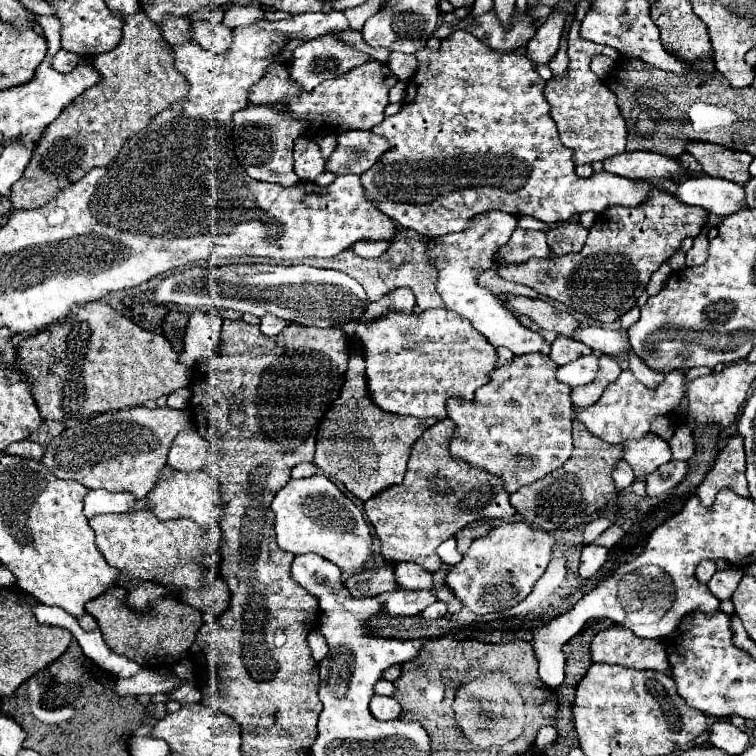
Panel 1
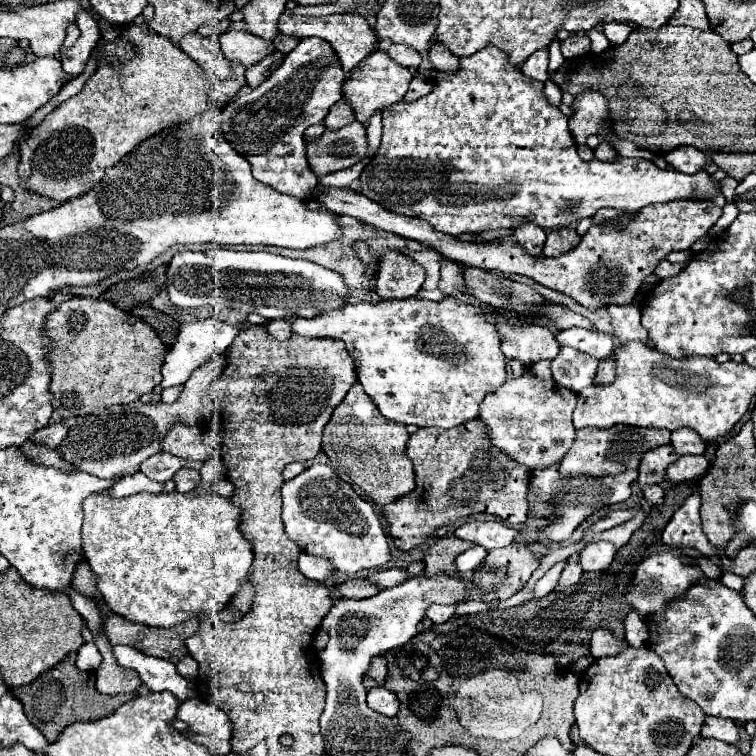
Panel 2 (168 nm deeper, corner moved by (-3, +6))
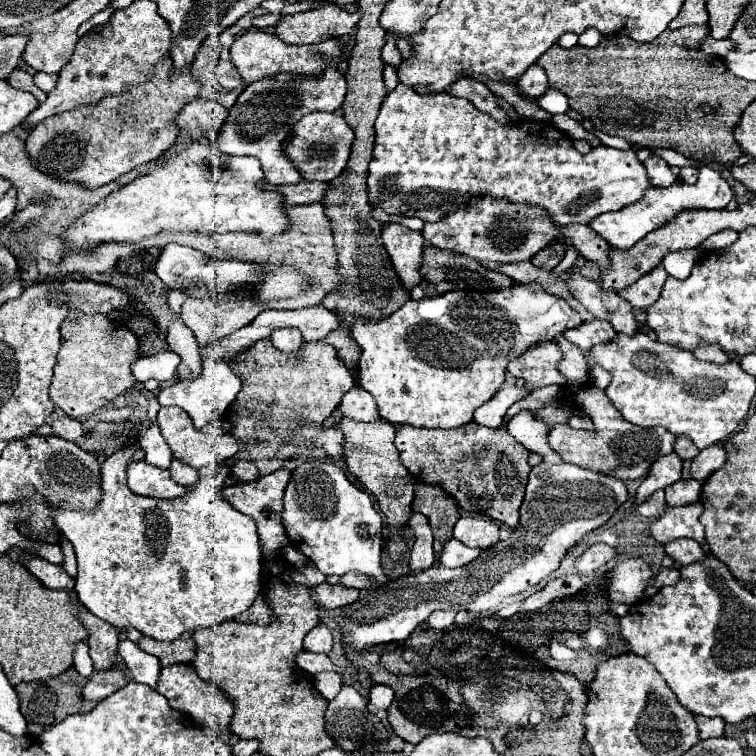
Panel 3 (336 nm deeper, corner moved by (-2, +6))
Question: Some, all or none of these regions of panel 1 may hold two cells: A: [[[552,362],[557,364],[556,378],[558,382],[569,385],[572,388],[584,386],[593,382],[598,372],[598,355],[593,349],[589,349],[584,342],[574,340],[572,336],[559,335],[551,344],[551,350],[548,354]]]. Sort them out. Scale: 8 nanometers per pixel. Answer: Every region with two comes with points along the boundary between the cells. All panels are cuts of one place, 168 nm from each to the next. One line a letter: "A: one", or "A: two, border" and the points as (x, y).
A: two, border (593, 353), (581, 355), (557, 366)

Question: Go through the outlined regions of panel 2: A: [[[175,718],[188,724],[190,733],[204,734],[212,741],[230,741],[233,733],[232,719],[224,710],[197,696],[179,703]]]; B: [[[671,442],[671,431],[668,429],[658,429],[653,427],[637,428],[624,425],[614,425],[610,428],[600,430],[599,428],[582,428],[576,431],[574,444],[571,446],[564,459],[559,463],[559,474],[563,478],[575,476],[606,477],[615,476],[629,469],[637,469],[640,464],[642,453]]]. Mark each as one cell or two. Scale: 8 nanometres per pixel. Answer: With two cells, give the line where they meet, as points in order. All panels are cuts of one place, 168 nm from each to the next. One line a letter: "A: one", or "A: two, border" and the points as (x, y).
A: one
B: one

